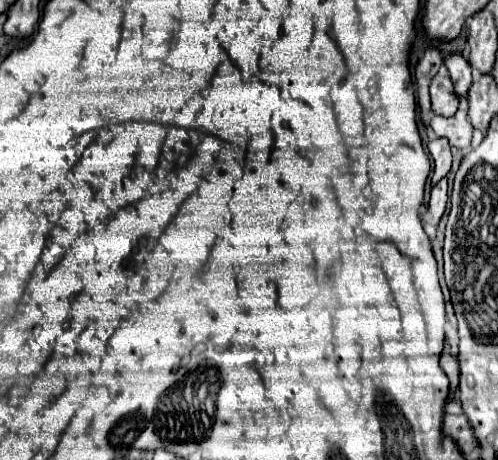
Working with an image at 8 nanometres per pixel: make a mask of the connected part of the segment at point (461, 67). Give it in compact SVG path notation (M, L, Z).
M456 53L456 55L448 55L444 59L444 65L450 71L450 79L454 83L454 93L456 97L462 101L468 97L468 89L472 85L472 67L468 65L468 61Z

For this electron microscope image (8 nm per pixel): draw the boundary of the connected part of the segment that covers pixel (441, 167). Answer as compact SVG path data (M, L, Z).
M440 137L428 143L428 151L430 151L432 161L434 161L432 173L430 173L430 183L432 183L432 187L434 187L442 177L448 175L448 171L450 171L450 167L452 167L452 153L450 153L448 141L444 141L444 139L440 139Z

